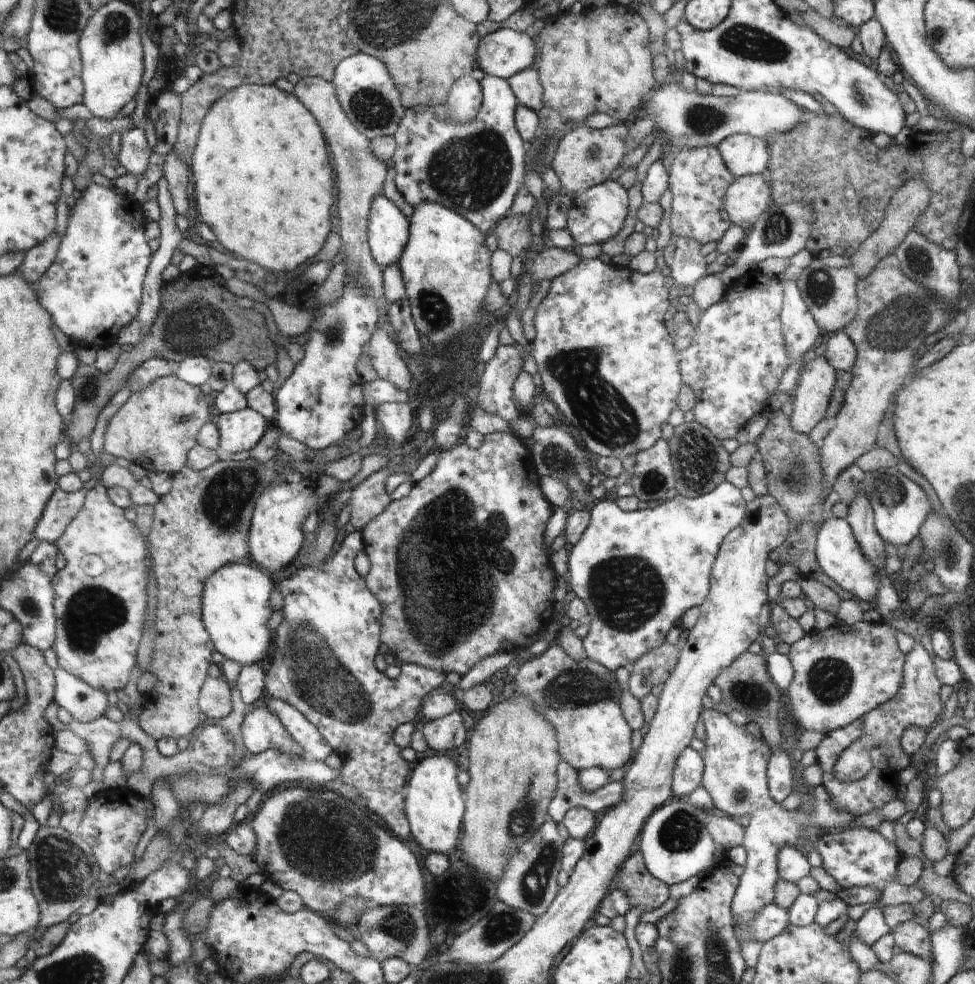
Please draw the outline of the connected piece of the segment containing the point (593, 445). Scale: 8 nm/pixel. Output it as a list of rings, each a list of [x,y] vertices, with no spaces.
[[[580,258],[574,267],[551,282],[546,298],[540,302],[534,315],[534,364],[527,358],[529,344],[525,347],[499,345],[494,357],[485,364],[478,388],[470,391],[472,402],[468,416],[476,408],[498,416],[506,423],[519,418],[520,410],[512,388],[522,368],[528,367],[539,375],[543,382],[540,391],[557,407],[565,422],[573,430],[576,428],[590,454],[619,460],[654,447],[662,436],[662,426],[668,422],[668,416],[676,406],[682,386],[681,372],[676,366],[676,348],[664,326],[670,298],[662,272],[655,269],[650,273],[638,273],[629,267],[604,264],[599,259]]]

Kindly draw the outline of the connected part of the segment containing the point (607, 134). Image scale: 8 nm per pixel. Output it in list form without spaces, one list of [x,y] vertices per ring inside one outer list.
[[[619,122],[615,126],[604,129],[580,126],[565,133],[554,152],[551,168],[561,180],[566,194],[586,191],[608,180],[608,176],[611,176],[610,172],[620,164],[620,160],[628,152],[624,142],[626,142],[626,124]]]

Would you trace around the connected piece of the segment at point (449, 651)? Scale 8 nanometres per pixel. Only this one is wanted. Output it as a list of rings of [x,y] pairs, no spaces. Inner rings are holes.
[[[496,432],[484,437],[484,443],[477,450],[468,447],[463,441],[453,448],[439,451],[436,468],[420,482],[413,483],[412,490],[400,498],[392,501],[377,518],[374,518],[361,532],[364,536],[364,550],[370,564],[370,571],[366,576],[372,594],[381,599],[383,614],[383,641],[397,659],[398,664],[415,663],[444,674],[457,672],[464,676],[482,658],[493,655],[512,645],[513,650],[518,646],[527,649],[528,646],[540,640],[538,633],[546,632],[546,626],[552,622],[555,601],[554,570],[551,560],[546,558],[543,548],[544,528],[552,517],[554,509],[544,497],[540,487],[540,476],[537,474],[532,451],[516,436],[506,432]]]

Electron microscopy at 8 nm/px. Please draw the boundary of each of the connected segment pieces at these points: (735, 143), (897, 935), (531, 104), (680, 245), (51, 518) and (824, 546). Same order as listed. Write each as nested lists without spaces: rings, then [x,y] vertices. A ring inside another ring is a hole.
[[[745,133],[727,137],[718,144],[717,150],[734,178],[762,175],[768,166],[768,150],[764,140]]]
[[[906,921],[892,928],[889,934],[892,934],[894,943],[900,950],[931,960],[929,932],[922,925]]]
[[[526,68],[511,78],[508,78],[508,85],[515,95],[516,101],[525,108],[538,113],[543,106],[543,89],[539,80],[537,70]]]
[[[672,234],[670,243],[663,250],[668,276],[680,290],[693,286],[708,274],[705,257],[700,254],[701,245],[689,237]]]
[[[60,488],[46,508],[36,537],[42,542],[59,542],[86,505],[87,494],[86,489],[68,493]]]
[[[829,517],[816,533],[815,554],[821,570],[844,591],[849,591],[856,599],[868,602],[876,608],[877,573],[873,565],[861,554],[860,544],[853,534],[850,524],[845,519]]]

